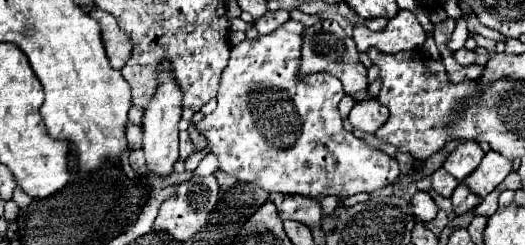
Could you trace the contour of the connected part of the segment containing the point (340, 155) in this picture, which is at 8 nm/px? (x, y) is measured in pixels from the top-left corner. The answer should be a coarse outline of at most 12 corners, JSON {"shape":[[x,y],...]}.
{"shape":[[303,22],[233,46],[195,124],[219,170],[341,200],[397,160],[345,132],[341,80],[297,78]]}

